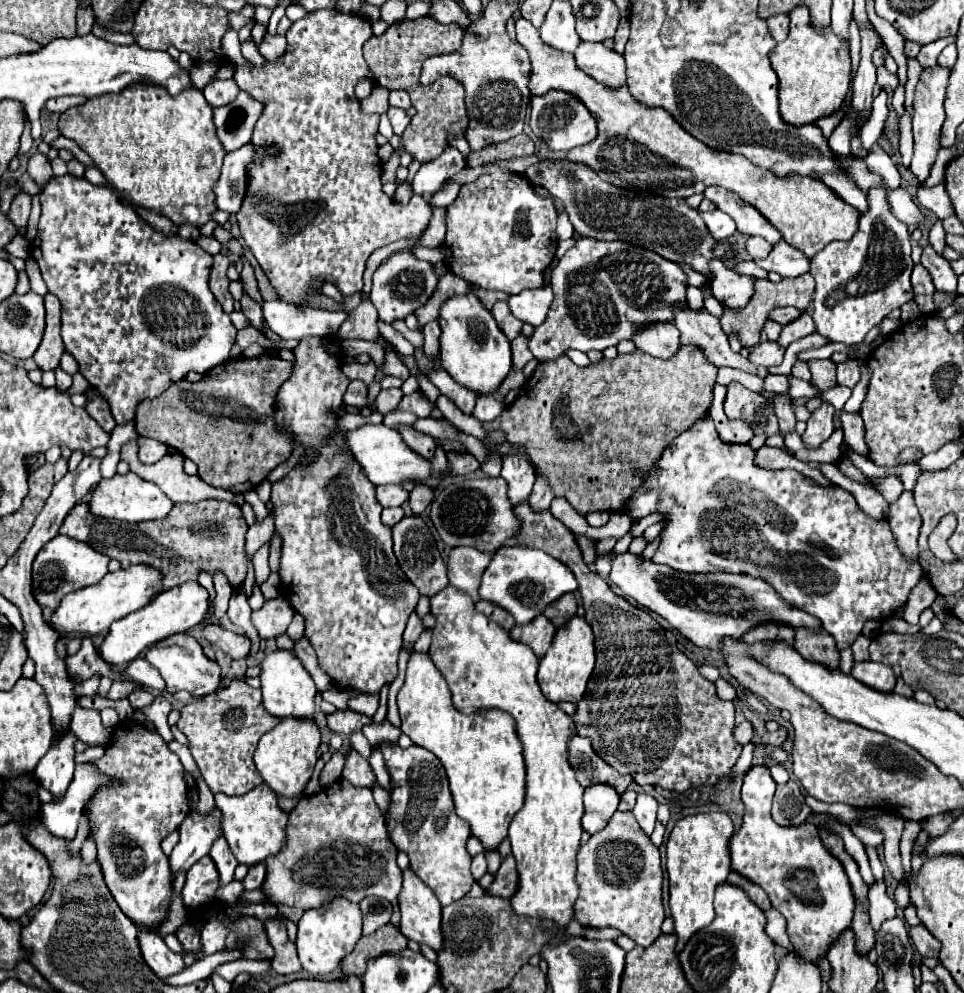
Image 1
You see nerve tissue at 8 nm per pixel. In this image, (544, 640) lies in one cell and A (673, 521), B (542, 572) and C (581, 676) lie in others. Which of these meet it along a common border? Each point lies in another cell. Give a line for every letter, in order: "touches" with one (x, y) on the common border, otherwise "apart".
A: apart
B: touches (528, 621)
C: touches (549, 645)

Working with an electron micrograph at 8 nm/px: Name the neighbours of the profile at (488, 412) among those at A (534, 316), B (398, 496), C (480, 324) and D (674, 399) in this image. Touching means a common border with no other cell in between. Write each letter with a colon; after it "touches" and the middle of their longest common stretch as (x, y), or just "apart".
A: apart
B: apart
C: touches (486, 394)
D: touches (495, 417)

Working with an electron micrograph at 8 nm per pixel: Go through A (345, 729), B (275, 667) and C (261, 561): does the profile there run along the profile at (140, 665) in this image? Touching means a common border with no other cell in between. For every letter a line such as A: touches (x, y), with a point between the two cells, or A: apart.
A: apart
B: apart
C: apart

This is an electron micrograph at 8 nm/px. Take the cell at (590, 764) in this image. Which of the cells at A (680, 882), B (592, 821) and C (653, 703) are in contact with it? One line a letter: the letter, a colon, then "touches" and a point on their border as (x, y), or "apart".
A: apart
B: touches (604, 784)
C: touches (603, 759)

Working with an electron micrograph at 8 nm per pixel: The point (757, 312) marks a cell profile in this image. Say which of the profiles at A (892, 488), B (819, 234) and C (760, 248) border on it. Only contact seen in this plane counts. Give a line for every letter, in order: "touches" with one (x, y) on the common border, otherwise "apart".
A: apart
B: apart
C: apart

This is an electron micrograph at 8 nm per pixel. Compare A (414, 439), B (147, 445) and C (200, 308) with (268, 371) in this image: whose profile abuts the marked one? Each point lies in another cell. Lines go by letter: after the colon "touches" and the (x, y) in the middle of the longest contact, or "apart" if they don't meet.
A: apart
B: touches (155, 440)
C: touches (155, 396)

